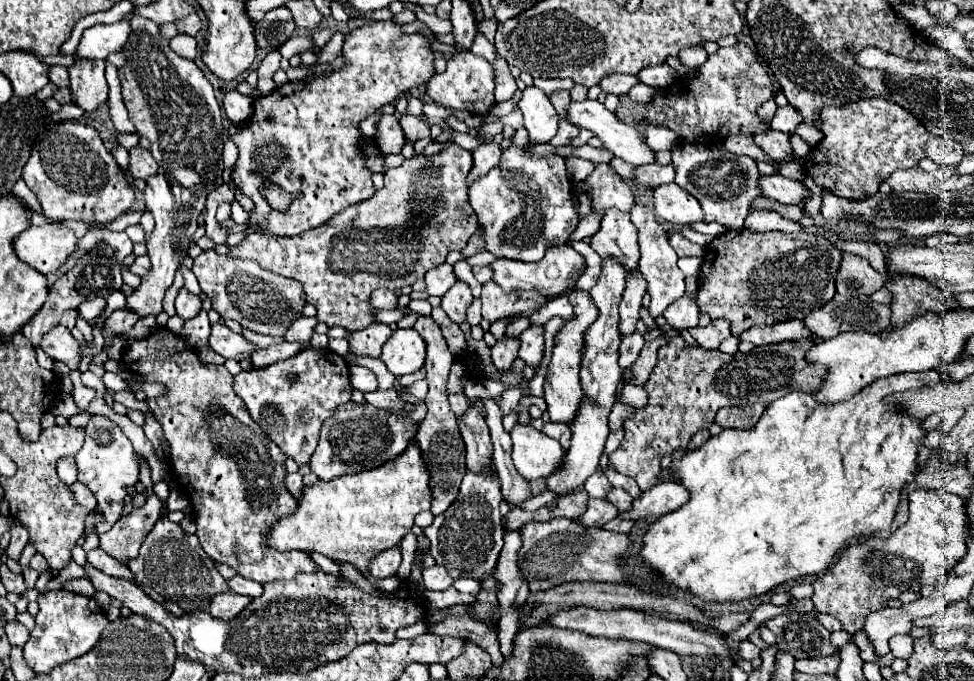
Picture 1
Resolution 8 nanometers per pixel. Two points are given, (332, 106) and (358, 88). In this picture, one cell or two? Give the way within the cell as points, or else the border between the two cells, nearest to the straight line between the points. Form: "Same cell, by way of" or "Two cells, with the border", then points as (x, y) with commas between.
Same cell, by way of (344, 94)

